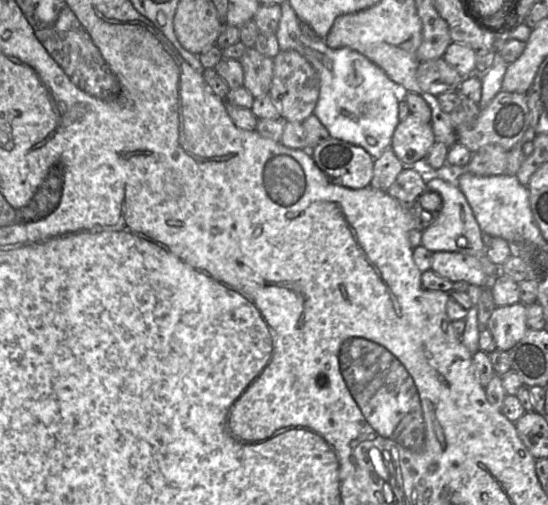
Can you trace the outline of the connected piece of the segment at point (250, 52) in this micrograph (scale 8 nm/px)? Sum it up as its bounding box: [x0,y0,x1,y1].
[240,47,274,97]

